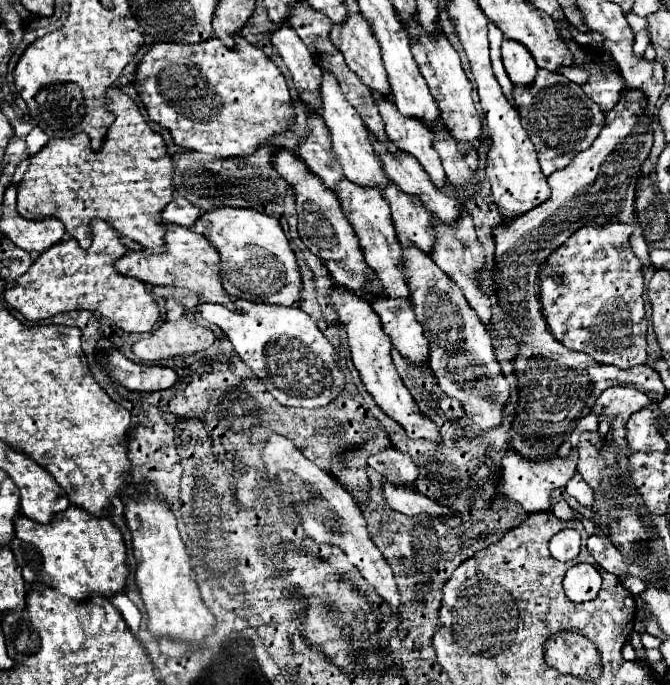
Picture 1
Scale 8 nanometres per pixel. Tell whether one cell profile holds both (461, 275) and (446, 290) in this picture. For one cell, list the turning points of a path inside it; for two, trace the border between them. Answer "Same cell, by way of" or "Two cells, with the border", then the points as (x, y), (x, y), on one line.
Two cells, with the border (429, 254), (432, 261), (462, 290), (471, 310), (478, 314), (480, 321), (485, 323), (487, 330), (492, 333)

